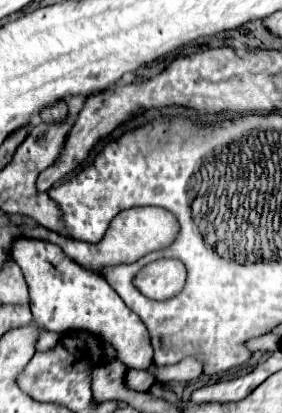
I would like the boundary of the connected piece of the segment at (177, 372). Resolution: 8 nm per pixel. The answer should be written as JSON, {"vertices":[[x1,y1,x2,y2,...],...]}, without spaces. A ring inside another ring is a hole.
{"vertices":[[186,357,176,365,156,367,156,377,162,383,168,383,168,381,188,383,188,381,194,381,196,377,200,377,200,375,202,375,202,363,198,359,194,359,194,357]]}

